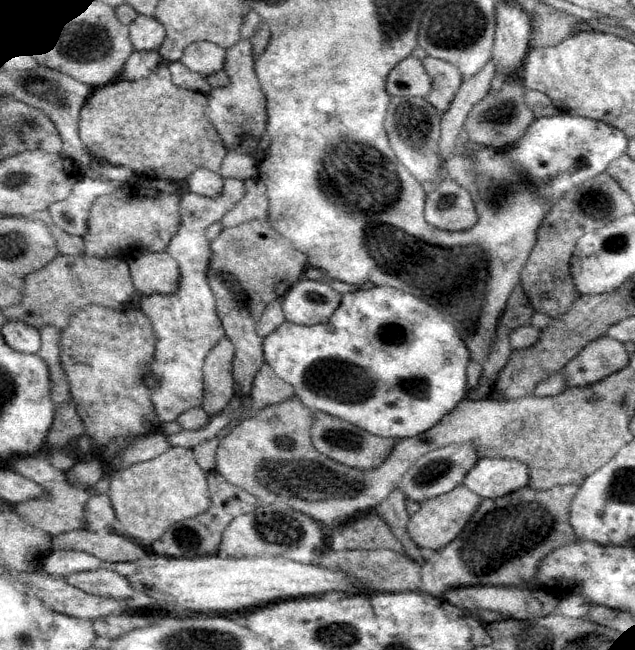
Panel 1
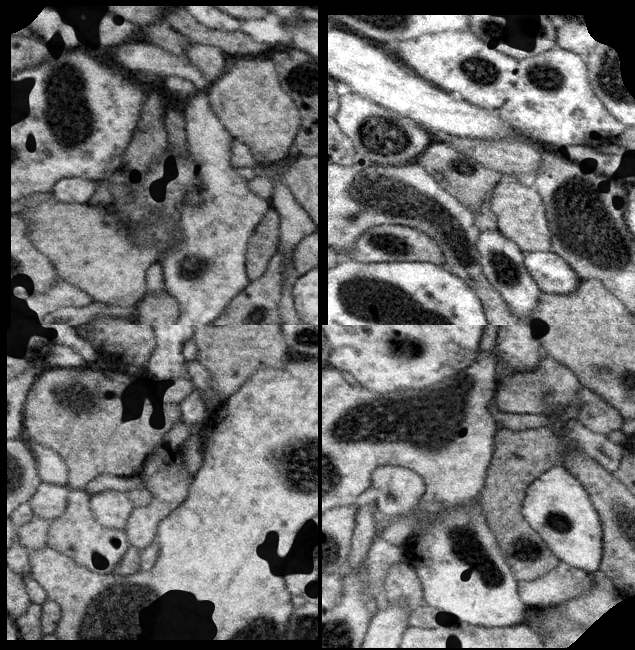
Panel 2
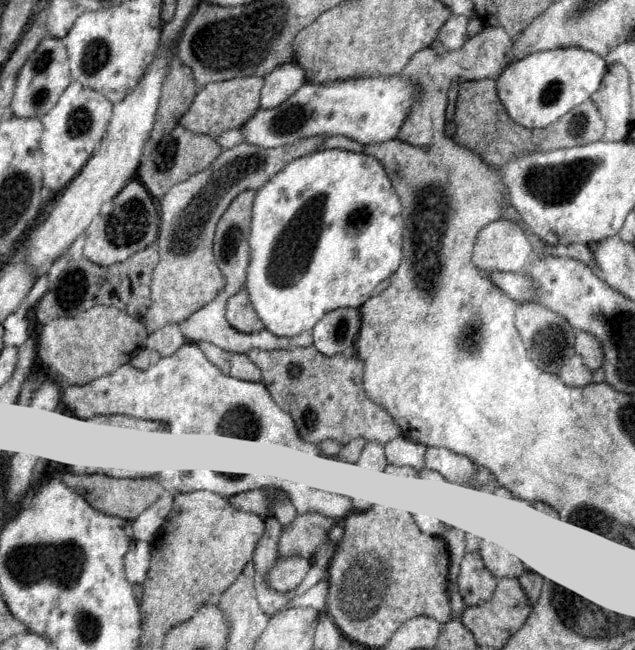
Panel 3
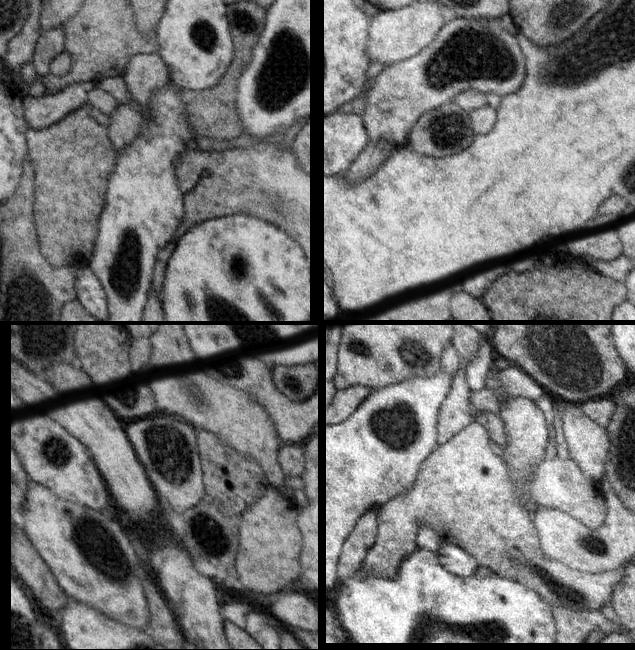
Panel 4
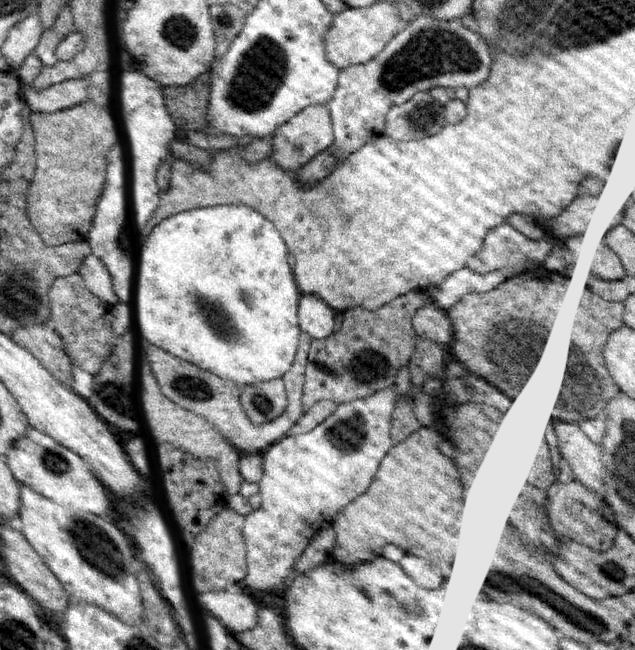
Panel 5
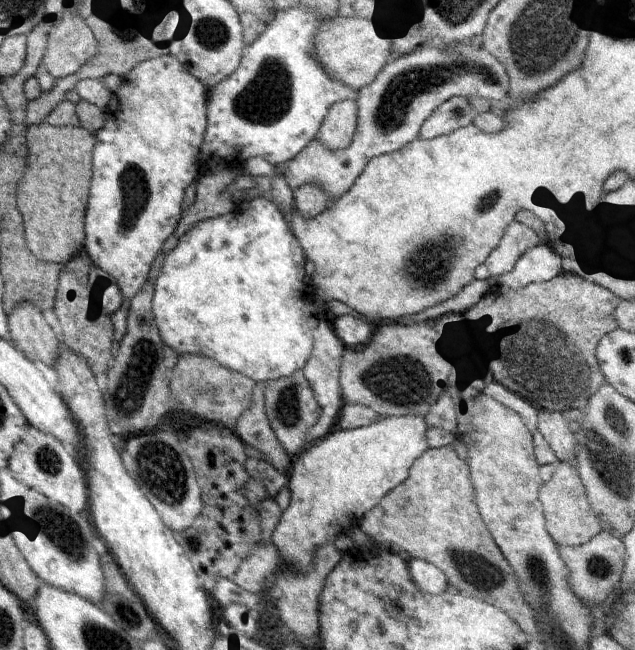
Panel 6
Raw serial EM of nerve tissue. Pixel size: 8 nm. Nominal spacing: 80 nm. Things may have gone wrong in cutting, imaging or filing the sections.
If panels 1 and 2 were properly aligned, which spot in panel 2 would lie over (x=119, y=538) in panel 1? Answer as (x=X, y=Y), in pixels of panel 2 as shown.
(x=240, y=54)

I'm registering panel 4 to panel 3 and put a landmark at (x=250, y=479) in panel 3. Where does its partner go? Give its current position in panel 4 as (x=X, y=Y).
(x=428, y=420)

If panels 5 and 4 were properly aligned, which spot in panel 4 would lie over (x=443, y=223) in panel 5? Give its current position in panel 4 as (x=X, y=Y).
(x=476, y=243)

